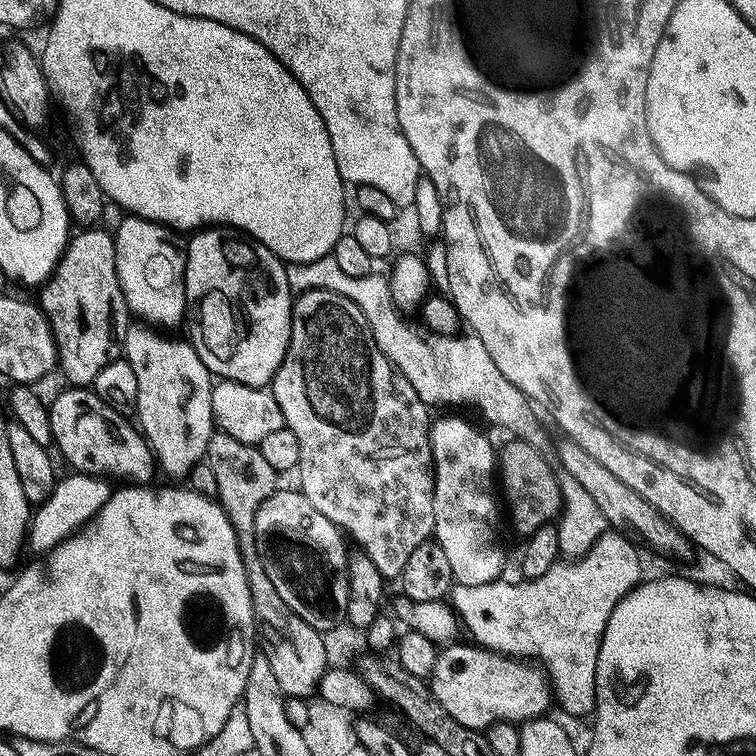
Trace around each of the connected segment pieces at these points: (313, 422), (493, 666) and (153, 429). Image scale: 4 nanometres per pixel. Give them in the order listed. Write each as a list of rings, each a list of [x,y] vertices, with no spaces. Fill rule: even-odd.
[[[305,292],[295,301],[292,309],[292,337],[286,358],[273,378],[270,394],[278,402],[284,415],[285,425],[298,438],[302,446],[302,460],[298,469],[300,476],[299,487],[304,497],[318,510],[318,514],[326,514],[330,522],[339,528],[341,533],[347,534],[364,551],[363,555],[384,575],[385,581],[399,581],[406,570],[406,562],[410,562],[410,554],[418,550],[418,546],[429,543],[436,534],[436,511],[434,498],[436,497],[436,478],[434,475],[434,461],[430,441],[430,408],[418,398],[414,386],[410,386],[407,375],[401,374],[393,364],[378,350],[378,342],[374,342],[374,334],[368,325],[366,314],[354,302],[333,292]]]
[[[453,643],[441,651],[438,666],[434,666],[434,674],[430,677],[430,685],[432,684],[430,695],[444,707],[450,718],[454,718],[470,730],[484,732],[501,722],[520,726],[529,720],[547,717],[551,713],[548,711],[554,708],[554,689],[547,671],[539,663],[509,658],[499,651],[489,650],[484,646],[471,648],[468,644],[460,643]]]
[[[143,322],[134,324],[124,333],[122,352],[134,370],[134,378],[138,378],[134,408],[140,415],[138,427],[165,474],[184,476],[195,464],[205,463],[210,442],[218,432],[212,397],[214,377],[194,345],[171,340],[171,335]]]

